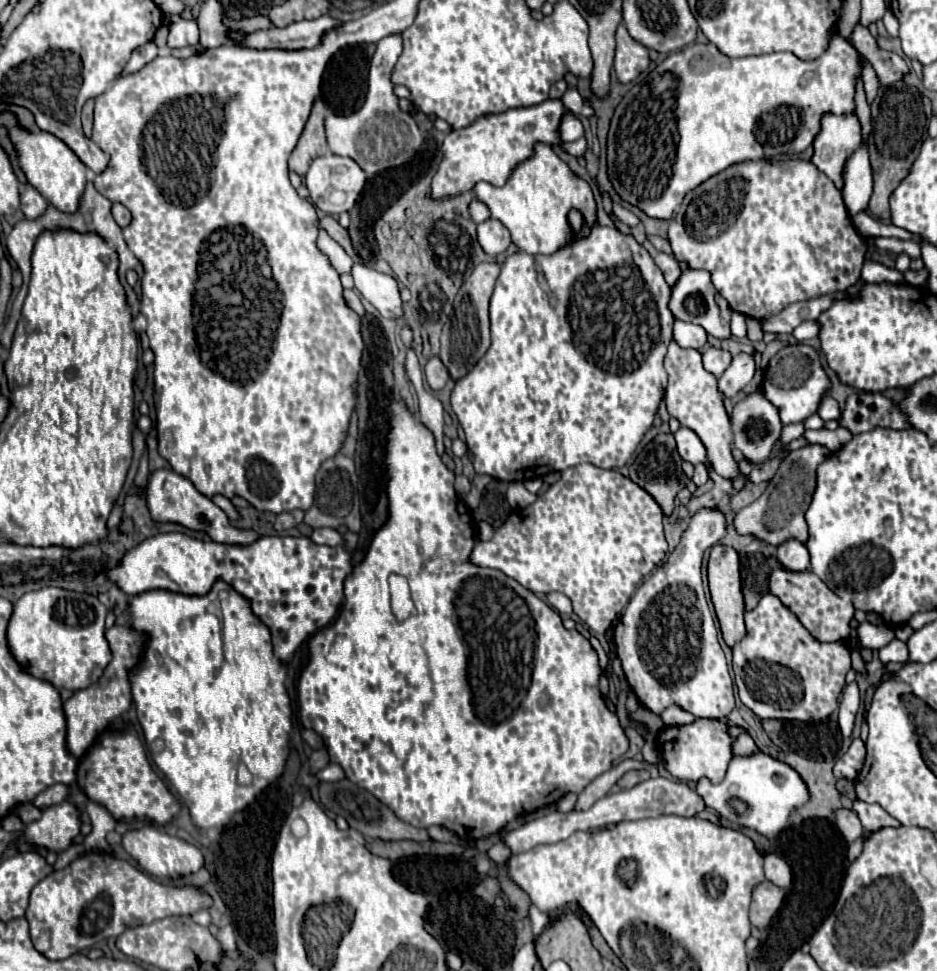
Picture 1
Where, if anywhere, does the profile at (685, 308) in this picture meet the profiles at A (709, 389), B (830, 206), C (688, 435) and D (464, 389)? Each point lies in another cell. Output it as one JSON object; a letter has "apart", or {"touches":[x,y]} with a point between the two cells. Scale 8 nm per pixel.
{"A":"apart","B":{"touches":[709,275]},"C":"apart","D":{"touches":[667,305]}}

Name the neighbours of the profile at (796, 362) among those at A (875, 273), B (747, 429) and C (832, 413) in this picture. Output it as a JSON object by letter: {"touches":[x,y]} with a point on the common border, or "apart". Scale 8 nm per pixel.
{"A":"apart","B":{"touches":[773,405]},"C":{"touches":[819,403]}}

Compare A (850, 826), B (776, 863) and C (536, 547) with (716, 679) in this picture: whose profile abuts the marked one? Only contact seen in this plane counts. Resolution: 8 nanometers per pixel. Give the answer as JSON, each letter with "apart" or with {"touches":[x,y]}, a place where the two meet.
{"A":"apart","B":"apart","C":{"touches":[627,603]}}

